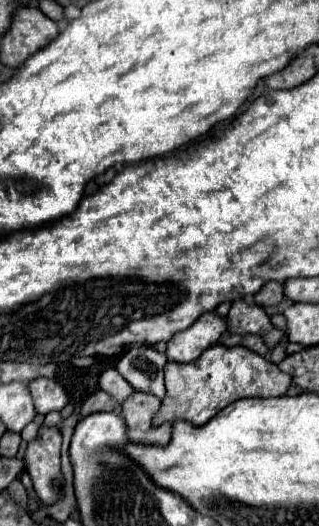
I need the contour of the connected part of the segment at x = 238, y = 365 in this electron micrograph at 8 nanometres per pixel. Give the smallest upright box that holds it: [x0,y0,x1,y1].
[153,346,293,426]

